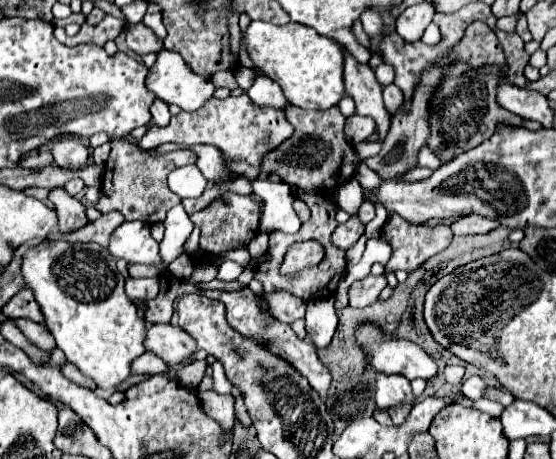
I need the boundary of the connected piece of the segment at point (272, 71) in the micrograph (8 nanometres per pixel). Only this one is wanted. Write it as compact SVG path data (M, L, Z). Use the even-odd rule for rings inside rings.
M251 22L247 28L247 50L251 60L271 80L275 80L285 98L305 110L327 110L337 106L345 96L343 62L345 54L341 44L317 34L313 28L289 22L283 26L271 22Z

